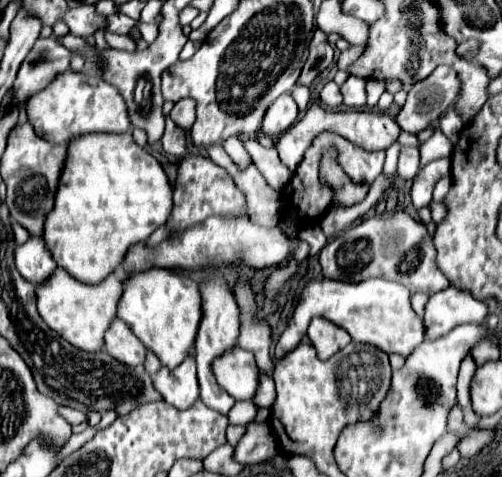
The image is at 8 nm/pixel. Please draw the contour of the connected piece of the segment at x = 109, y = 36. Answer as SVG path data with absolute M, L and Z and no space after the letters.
M106 32L105 39L109 46L113 48L127 50L128 52L134 52L136 50L136 44L127 36Z

